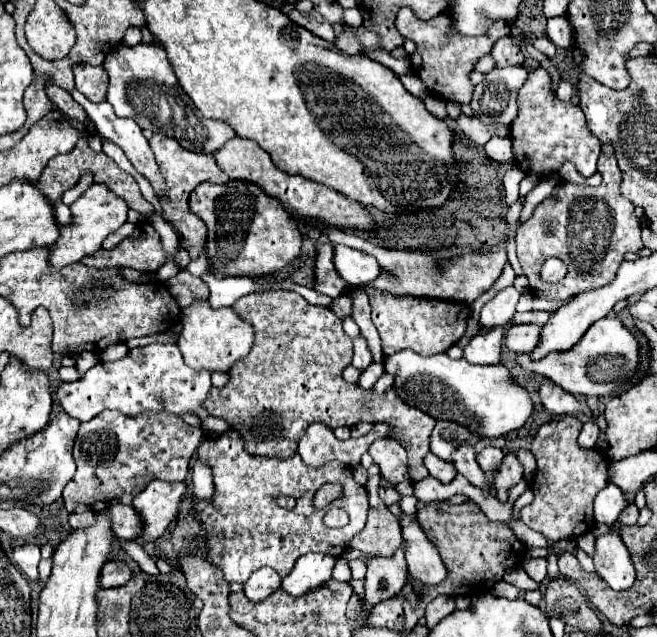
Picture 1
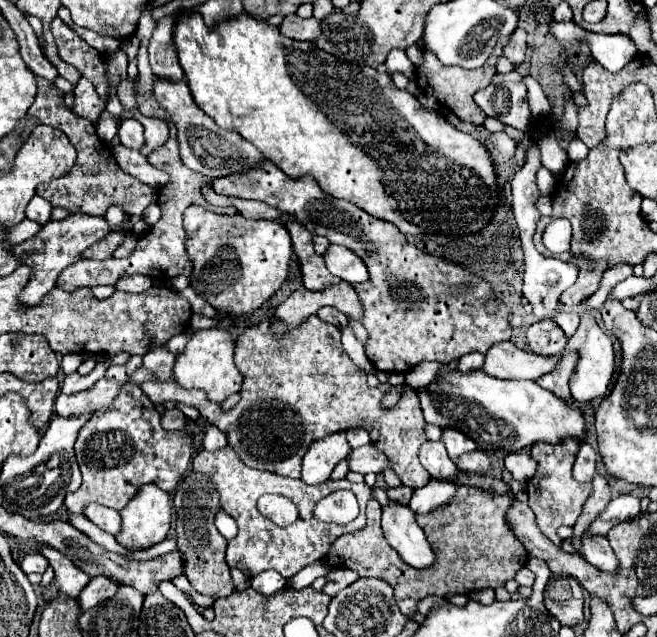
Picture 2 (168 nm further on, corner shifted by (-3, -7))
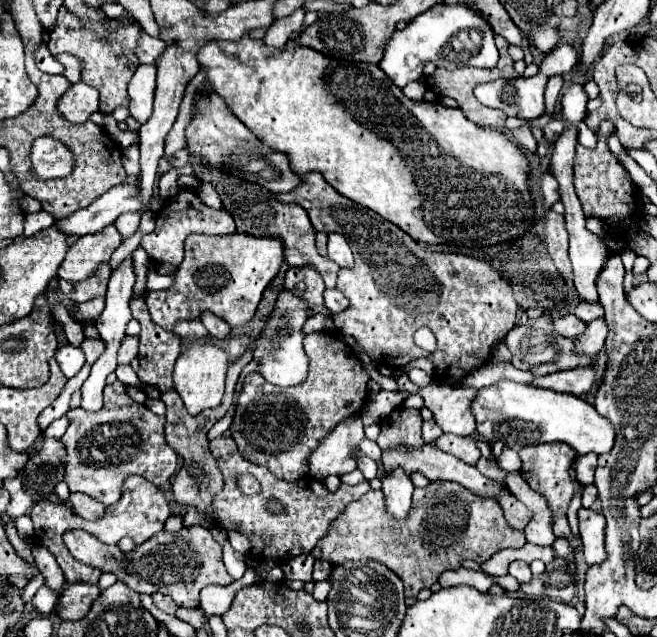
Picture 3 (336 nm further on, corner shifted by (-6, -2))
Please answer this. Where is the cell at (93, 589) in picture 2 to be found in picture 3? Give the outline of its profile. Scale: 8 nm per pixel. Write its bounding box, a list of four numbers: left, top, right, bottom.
[56,583,102,621]

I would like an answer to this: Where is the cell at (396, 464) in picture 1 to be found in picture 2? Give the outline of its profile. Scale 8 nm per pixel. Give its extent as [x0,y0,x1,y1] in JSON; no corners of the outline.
[347,444,389,474]

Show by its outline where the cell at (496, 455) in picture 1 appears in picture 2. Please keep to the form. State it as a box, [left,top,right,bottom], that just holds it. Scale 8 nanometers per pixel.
[455,450,491,474]

